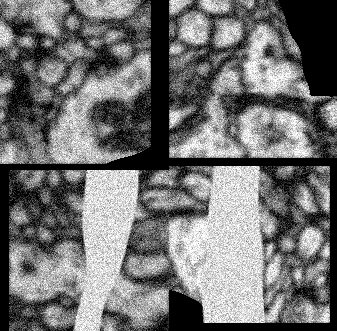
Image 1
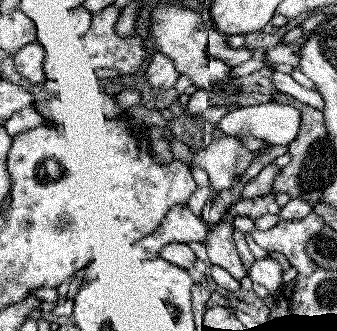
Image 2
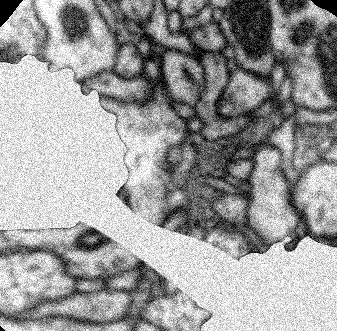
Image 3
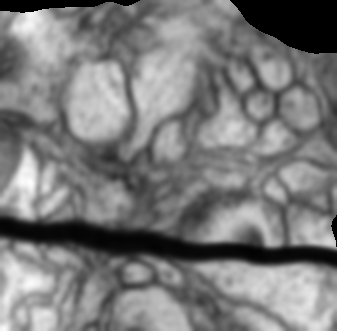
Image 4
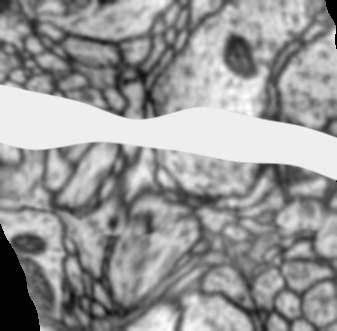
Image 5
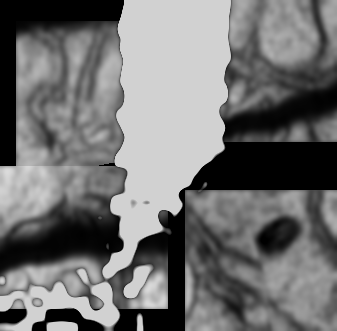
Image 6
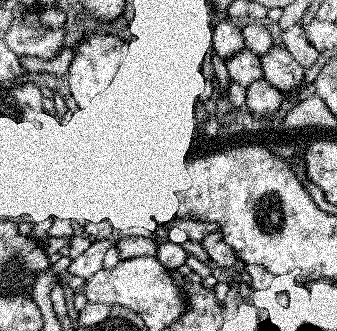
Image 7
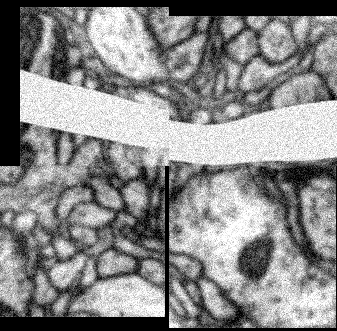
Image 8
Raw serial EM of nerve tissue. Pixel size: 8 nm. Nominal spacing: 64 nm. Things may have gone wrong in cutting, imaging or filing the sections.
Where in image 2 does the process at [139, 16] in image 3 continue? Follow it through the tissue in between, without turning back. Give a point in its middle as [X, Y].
[222, 250]

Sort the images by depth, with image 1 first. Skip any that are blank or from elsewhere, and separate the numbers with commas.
1, 7, 8, 5, 6, 4, 2, 3

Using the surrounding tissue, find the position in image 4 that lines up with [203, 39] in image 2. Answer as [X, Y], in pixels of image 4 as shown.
[134, 96]

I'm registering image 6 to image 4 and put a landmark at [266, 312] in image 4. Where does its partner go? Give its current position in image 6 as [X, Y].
[276, 308]

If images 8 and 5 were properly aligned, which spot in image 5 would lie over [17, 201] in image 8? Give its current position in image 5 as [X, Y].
[6, 185]

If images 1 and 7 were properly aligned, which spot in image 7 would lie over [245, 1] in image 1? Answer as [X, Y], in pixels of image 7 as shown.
[247, 12]

